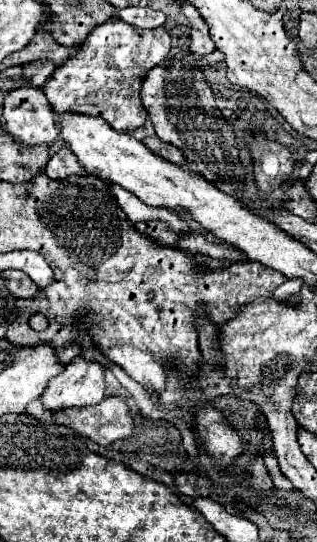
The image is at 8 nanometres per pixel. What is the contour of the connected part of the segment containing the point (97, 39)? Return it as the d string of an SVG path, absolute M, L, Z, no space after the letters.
M109 18L107 22L95 26L95 30L89 32L89 36L83 40L81 46L77 46L77 52L55 68L53 76L45 82L43 92L53 106L55 112L81 112L89 116L101 116L105 118L117 132L133 132L135 128L143 126L147 120L147 110L141 104L139 90L143 84L145 74L165 60L165 56L171 50L171 34L159 26L159 28L135 28L133 24L123 22L121 18Z

